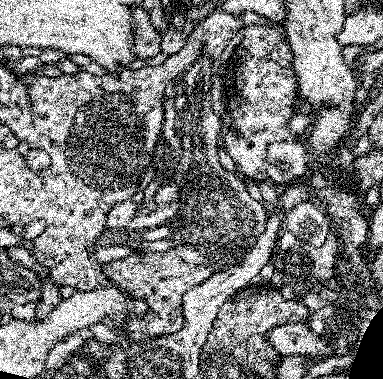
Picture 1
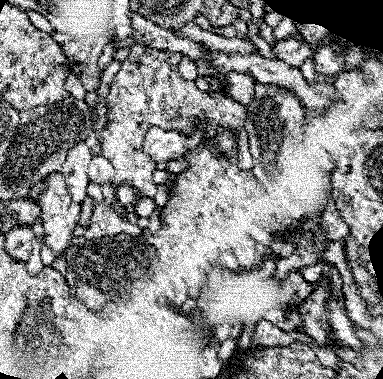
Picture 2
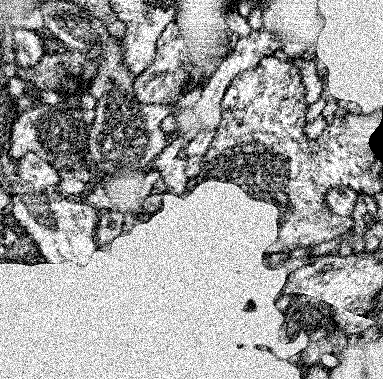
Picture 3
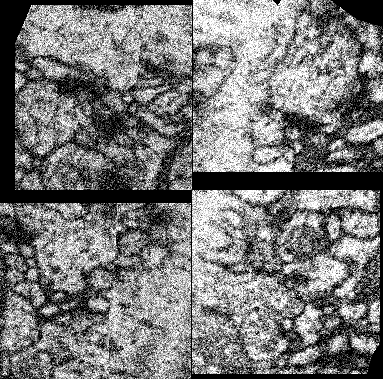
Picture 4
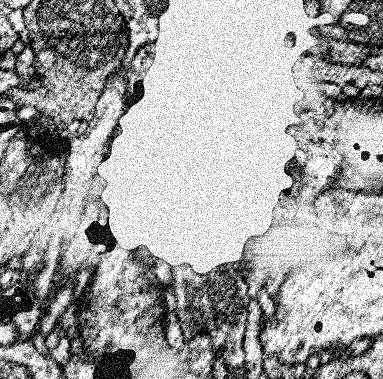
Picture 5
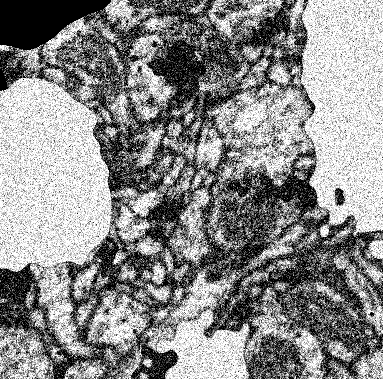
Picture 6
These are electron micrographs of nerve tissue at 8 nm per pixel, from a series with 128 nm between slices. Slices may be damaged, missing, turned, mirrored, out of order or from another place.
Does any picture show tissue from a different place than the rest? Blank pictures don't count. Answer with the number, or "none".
none

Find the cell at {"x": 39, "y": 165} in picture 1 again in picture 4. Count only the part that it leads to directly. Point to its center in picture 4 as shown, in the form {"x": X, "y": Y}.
{"x": 31, "y": 181}

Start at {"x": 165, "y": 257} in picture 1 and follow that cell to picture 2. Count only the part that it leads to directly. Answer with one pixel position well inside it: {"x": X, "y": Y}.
{"x": 62, "y": 214}

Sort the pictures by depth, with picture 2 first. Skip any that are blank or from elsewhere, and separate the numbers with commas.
2, 6, 3, 1, 5, 4

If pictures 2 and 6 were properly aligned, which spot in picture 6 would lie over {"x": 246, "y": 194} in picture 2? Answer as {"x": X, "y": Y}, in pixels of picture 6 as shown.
{"x": 201, "y": 254}

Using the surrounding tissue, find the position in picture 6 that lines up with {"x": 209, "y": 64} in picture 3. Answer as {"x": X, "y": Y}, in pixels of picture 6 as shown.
{"x": 214, "y": 85}

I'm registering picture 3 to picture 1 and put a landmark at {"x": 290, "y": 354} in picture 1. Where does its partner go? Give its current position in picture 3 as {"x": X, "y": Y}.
{"x": 8, "y": 31}

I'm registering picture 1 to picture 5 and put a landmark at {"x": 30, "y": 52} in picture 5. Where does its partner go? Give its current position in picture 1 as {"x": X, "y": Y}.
{"x": 300, "y": 366}

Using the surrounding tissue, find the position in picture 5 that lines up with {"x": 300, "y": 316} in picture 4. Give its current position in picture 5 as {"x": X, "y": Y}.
{"x": 25, "y": 96}

